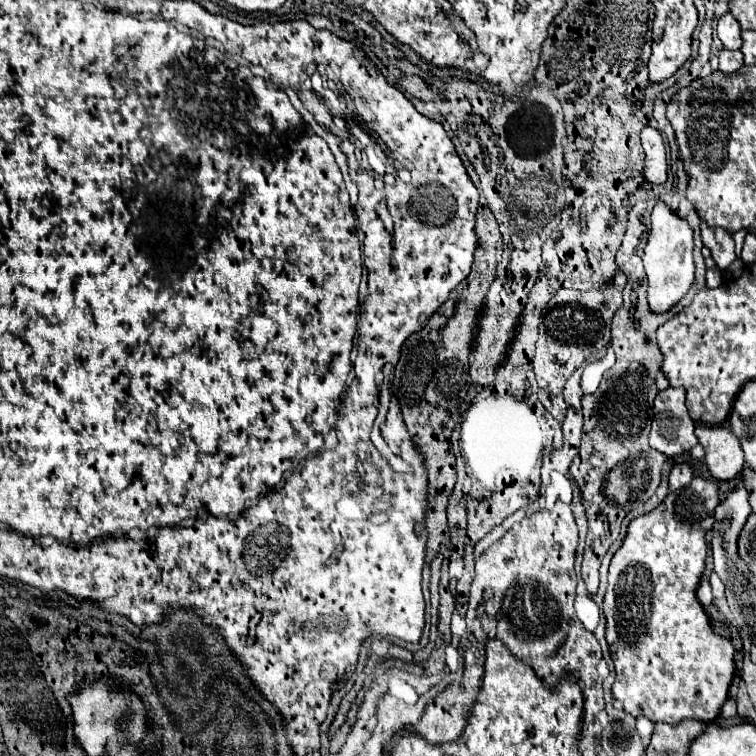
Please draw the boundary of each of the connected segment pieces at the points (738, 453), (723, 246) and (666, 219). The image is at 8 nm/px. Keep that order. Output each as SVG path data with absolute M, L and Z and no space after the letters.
M697 425L695 435L705 449L705 463L711 475L719 481L731 481L745 467L743 451L739 447L739 439L731 435L725 425Z
M701 221L701 237L703 237L703 245L711 249L711 257L717 269L725 271L735 261L735 243L731 233L721 227L715 227L715 229L707 227Z
M659 201L651 213L651 235L645 245L643 265L649 277L649 307L657 313L673 307L693 285L693 229L671 207Z

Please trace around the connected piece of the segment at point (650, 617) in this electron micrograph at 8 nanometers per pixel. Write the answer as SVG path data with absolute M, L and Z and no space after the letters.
M695 477L687 491L669 493L651 513L635 517L629 523L623 547L611 559L607 595L601 609L607 619L605 637L617 673L613 695L623 703L623 709L635 717L647 717L649 721L663 721L669 725L677 725L683 719L709 723L721 715L721 707L727 701L735 673L735 647L731 639L713 633L707 613L695 597L707 559L705 533L715 523L713 509L717 505L717 483Z

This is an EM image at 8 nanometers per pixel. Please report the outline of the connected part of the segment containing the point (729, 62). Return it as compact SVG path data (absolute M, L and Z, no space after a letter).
M729 49L719 51L719 71L735 73L741 65L743 65L743 53L741 51L729 51Z

